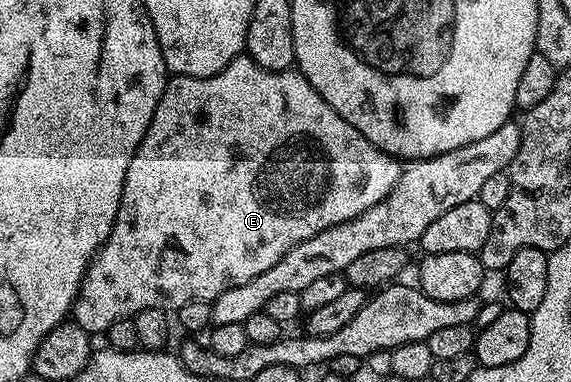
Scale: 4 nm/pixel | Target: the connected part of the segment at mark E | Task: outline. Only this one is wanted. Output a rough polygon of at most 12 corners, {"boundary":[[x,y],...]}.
{"boundary":[[297,69],[167,78],[73,322],[272,269],[403,164]]}

